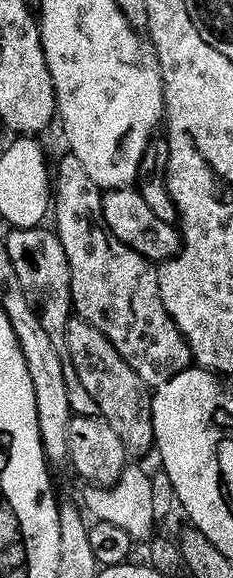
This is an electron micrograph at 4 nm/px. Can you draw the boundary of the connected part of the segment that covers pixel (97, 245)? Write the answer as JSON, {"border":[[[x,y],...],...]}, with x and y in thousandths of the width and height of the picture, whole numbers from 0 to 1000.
{"border":[[[296,263],[275,265],[275,273],[253,280],[253,304],[236,304],[227,311],[227,377],[232,370],[227,396],[249,405],[296,450],[305,528],[318,542],[446,578],[468,595],[502,602],[536,630],[554,630],[554,637],[571,637],[571,644],[588,644],[588,651],[605,651],[605,657],[635,670],[708,664],[708,657],[760,651],[760,644],[807,638],[828,626],[820,599],[785,585],[691,519],[691,505],[674,498],[678,465],[459,400],[442,388],[433,324],[382,311],[382,298],[365,298],[348,277],[330,277],[330,270]]]}

